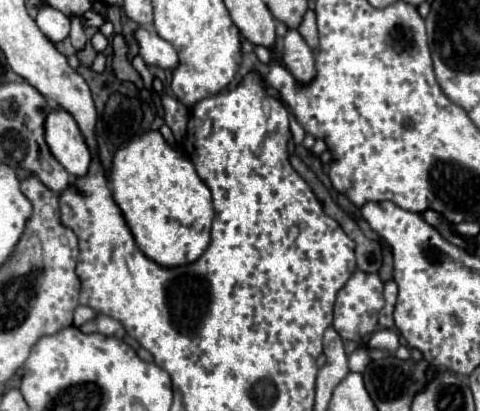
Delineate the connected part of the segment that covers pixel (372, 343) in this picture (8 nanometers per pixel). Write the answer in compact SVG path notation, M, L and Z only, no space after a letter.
M380 329L380 331L376 331L376 333L370 337L370 341L368 341L368 347L370 347L370 349L388 349L390 353L394 353L394 351L398 349L398 345L400 345L398 335L396 335L394 331L390 331L390 329Z

